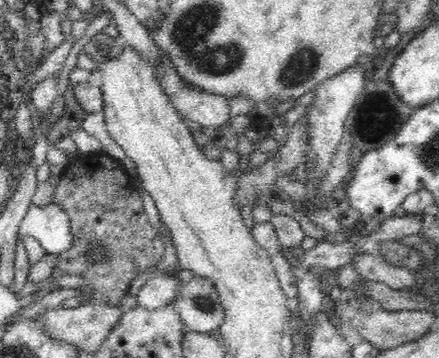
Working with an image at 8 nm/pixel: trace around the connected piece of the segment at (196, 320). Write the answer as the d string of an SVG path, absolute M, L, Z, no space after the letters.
M203 276L180 283L173 304L186 329L197 333L219 329L225 315L214 283Z

